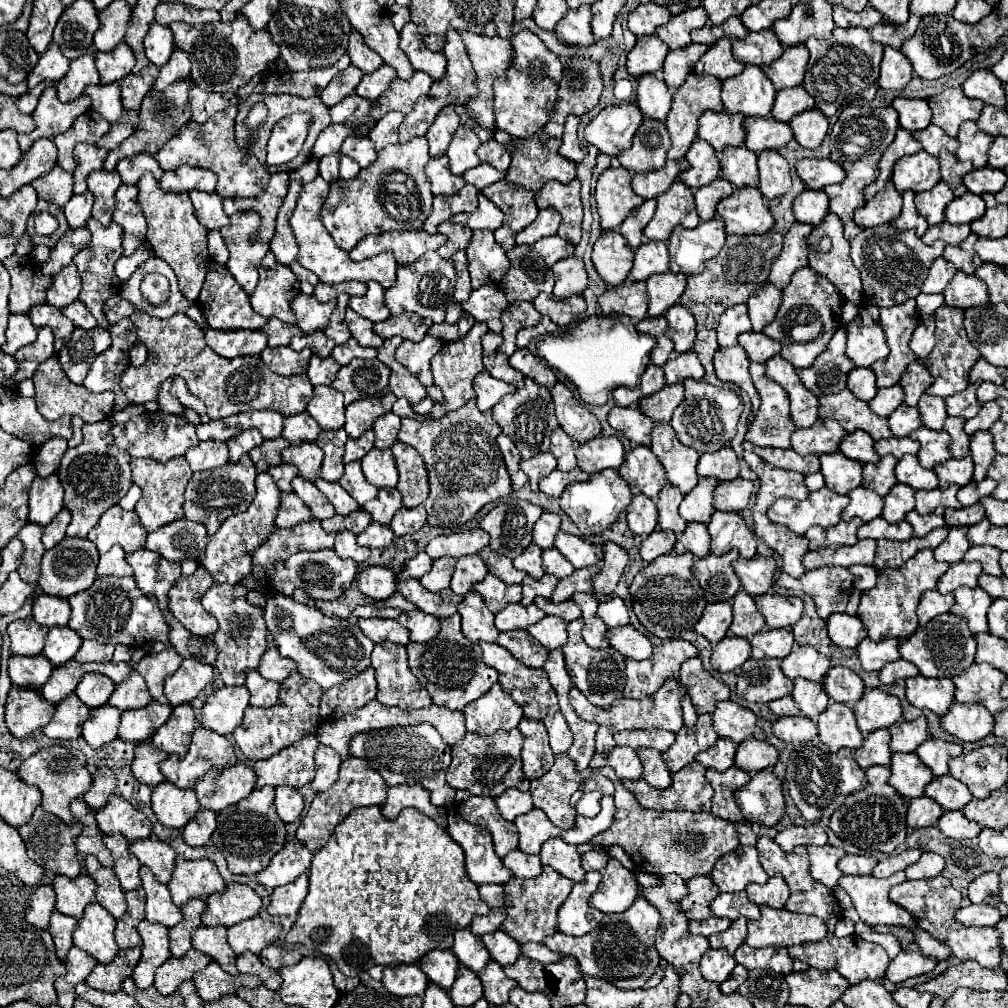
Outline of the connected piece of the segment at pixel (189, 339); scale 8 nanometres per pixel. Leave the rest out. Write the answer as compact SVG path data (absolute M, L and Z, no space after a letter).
M113 296L105 302L105 314L109 324L129 318L137 326L137 340L143 342L149 350L149 356L143 366L127 366L119 376L119 388L131 404L155 402L163 380L169 376L181 376L187 384L187 390L197 396L205 406L211 418L225 418L249 410L277 410L283 416L293 416L305 410L307 402L313 396L313 386L307 374L299 376L277 376L265 368L261 356L243 356L227 360L215 354L203 338L203 330L185 314L173 314L165 320L153 320L143 312L135 312L133 304Z

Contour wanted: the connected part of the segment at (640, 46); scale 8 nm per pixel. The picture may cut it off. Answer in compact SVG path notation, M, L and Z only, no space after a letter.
M643 36L637 40L635 48L627 56L627 72L633 78L643 74L655 74L663 68L663 60L669 54L669 48L657 40L657 36Z

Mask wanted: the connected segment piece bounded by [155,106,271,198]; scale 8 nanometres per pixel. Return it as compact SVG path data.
M227 106L225 110L217 112L211 120L205 124L197 122L187 122L177 136L173 136L161 152L157 152L157 162L163 170L175 170L183 164L189 166L199 166L199 168L209 168L219 176L217 182L217 194L221 198L255 198L261 196L265 186L269 184L269 172L267 166L261 164L257 158L247 158L235 144L235 116L237 116L237 106Z

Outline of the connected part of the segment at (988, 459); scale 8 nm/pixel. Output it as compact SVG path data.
M989 430L985 432L977 432L971 436L971 458L975 462L975 474L973 480L981 482L983 478L987 478L987 470L995 458L995 448L993 448L993 436Z

